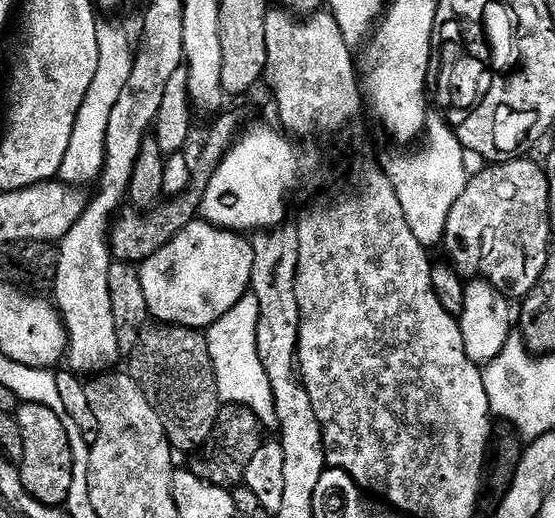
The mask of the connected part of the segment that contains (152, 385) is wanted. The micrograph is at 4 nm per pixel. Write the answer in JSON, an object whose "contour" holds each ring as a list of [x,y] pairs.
{"contour":[[[148,324],[141,339],[137,339],[129,361],[131,378],[139,384],[153,411],[157,411],[172,450],[176,454],[198,453],[215,430],[221,408],[206,332],[184,325]]]}

